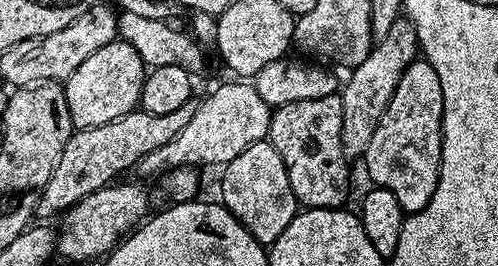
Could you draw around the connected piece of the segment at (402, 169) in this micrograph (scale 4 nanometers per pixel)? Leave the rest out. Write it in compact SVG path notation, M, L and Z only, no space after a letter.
M416 59L408 66L407 70L400 77L400 82L396 85L396 91L389 101L388 107L385 108L384 114L381 115L377 123L376 130L373 131L373 137L369 140L368 149L361 156L362 163L367 164L367 173L371 176L370 184L372 186L384 189L385 191L393 191L393 196L397 199L397 203L401 203L404 214L410 215L421 211L429 203L429 199L433 199L433 191L437 191L437 183L439 182L439 172L441 171L441 151L443 150L443 92L441 91L441 79L437 79L437 71L433 71L433 67L426 59Z

